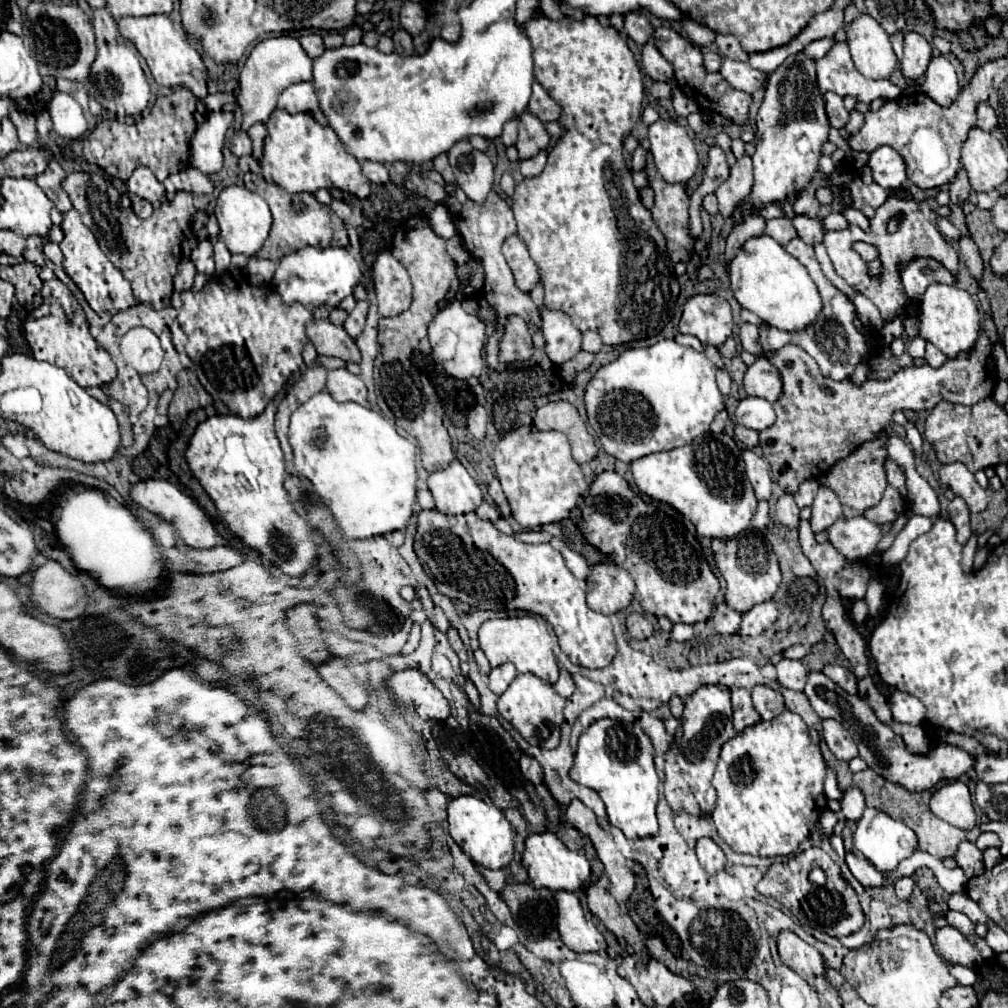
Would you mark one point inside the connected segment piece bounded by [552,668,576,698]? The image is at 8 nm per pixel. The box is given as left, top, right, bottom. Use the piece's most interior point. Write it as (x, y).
(565, 686)

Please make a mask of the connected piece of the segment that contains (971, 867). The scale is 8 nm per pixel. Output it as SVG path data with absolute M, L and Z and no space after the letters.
M962 842L958 846L958 852L956 852L954 858L956 858L958 866L964 870L966 878L970 878L970 876L982 876L982 872L986 870L984 862L982 862L982 852L976 848L976 844Z

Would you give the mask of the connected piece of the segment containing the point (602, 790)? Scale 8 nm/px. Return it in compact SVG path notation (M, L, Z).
M602 718L592 722L590 728L582 732L570 778L600 794L612 826L620 828L626 838L644 838L658 832L656 804L660 780L652 758L652 742L640 726Z

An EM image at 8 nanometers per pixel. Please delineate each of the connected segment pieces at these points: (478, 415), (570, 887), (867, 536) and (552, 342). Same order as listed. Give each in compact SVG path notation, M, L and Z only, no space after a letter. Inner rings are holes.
M474 406L468 414L468 430L474 438L478 440L484 440L486 436L486 422L488 422L488 416L486 416L486 410L484 406Z
M552 832L544 834L530 834L526 838L526 852L522 858L522 866L528 870L530 882L534 888L548 888L552 892L578 892L590 878L590 862L584 854L572 852L564 846L560 838L556 838Z
M864 516L840 518L828 530L828 542L838 548L846 558L866 560L876 554L876 544L882 538L878 524L866 520Z
M540 308L542 312L542 334L546 340L546 354L554 366L560 366L580 352L582 334L572 326L564 312Z

